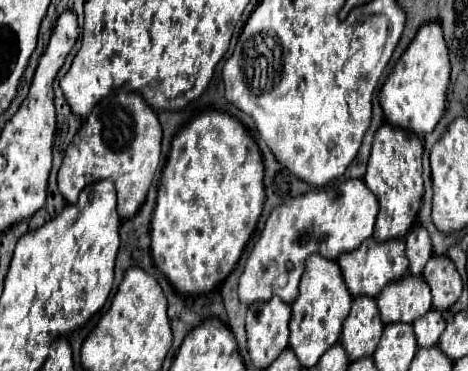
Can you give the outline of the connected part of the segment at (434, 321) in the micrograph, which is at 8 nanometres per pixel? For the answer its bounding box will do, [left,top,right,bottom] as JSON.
[414,310,446,348]

